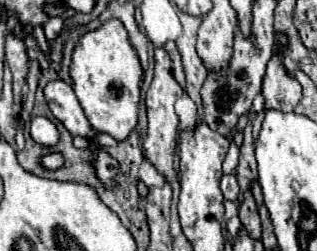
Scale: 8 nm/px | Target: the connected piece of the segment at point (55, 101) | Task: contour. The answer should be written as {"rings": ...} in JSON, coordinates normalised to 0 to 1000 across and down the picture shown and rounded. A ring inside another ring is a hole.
{"rings":[[[192,315],[155,323],[136,355],[142,402],[167,458],[218,514],[224,538],[262,538],[262,546],[300,546],[306,530],[287,530],[287,498],[274,498],[274,466],[230,371],[230,347]]]}

